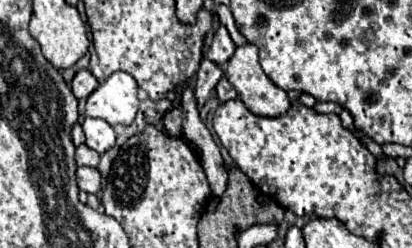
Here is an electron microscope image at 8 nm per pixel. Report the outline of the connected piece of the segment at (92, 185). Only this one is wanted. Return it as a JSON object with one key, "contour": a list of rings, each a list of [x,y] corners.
{"contour":[[[78,167],[76,171],[78,187],[86,193],[98,193],[100,191],[100,173],[94,167]]]}

